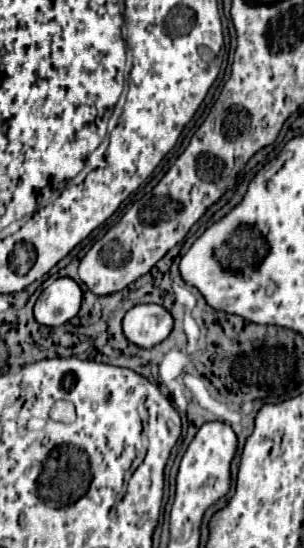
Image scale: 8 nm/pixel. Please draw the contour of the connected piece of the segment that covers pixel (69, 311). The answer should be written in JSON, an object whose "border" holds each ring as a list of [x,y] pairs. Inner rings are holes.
{"border":[[[59,278],[41,292],[35,304],[35,318],[43,326],[61,326],[79,312],[81,298],[81,286],[75,280]]]}

